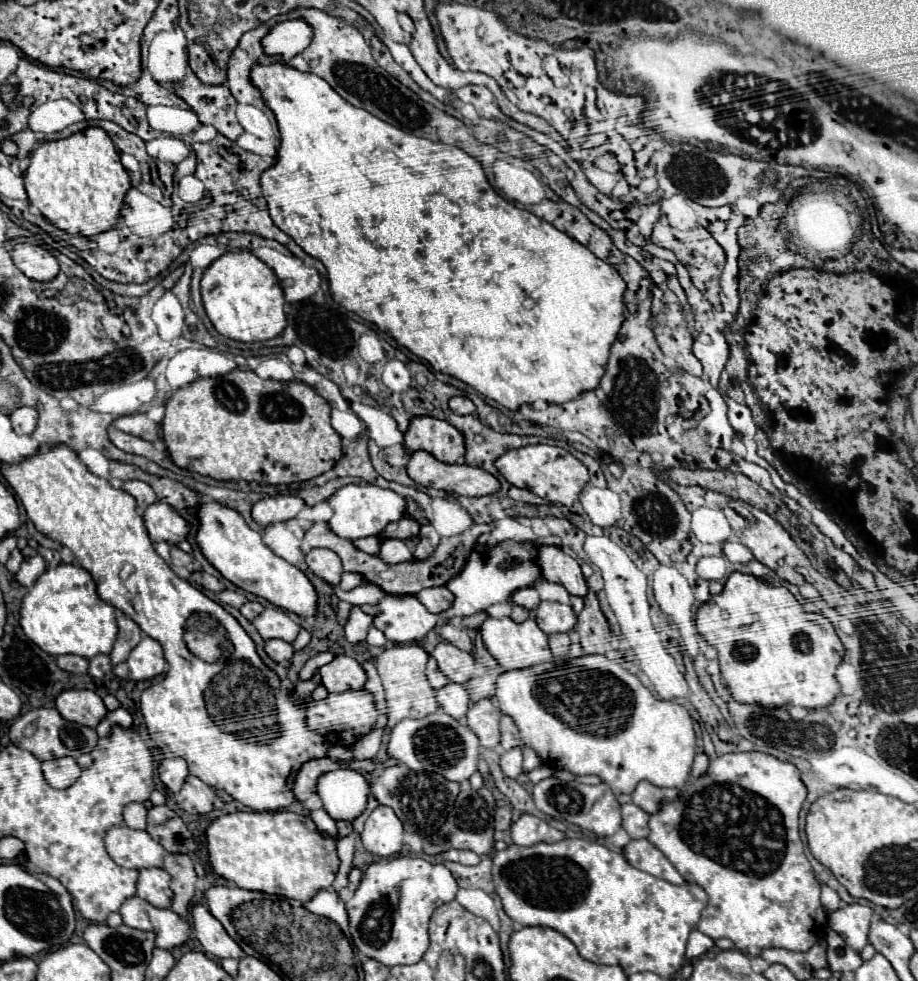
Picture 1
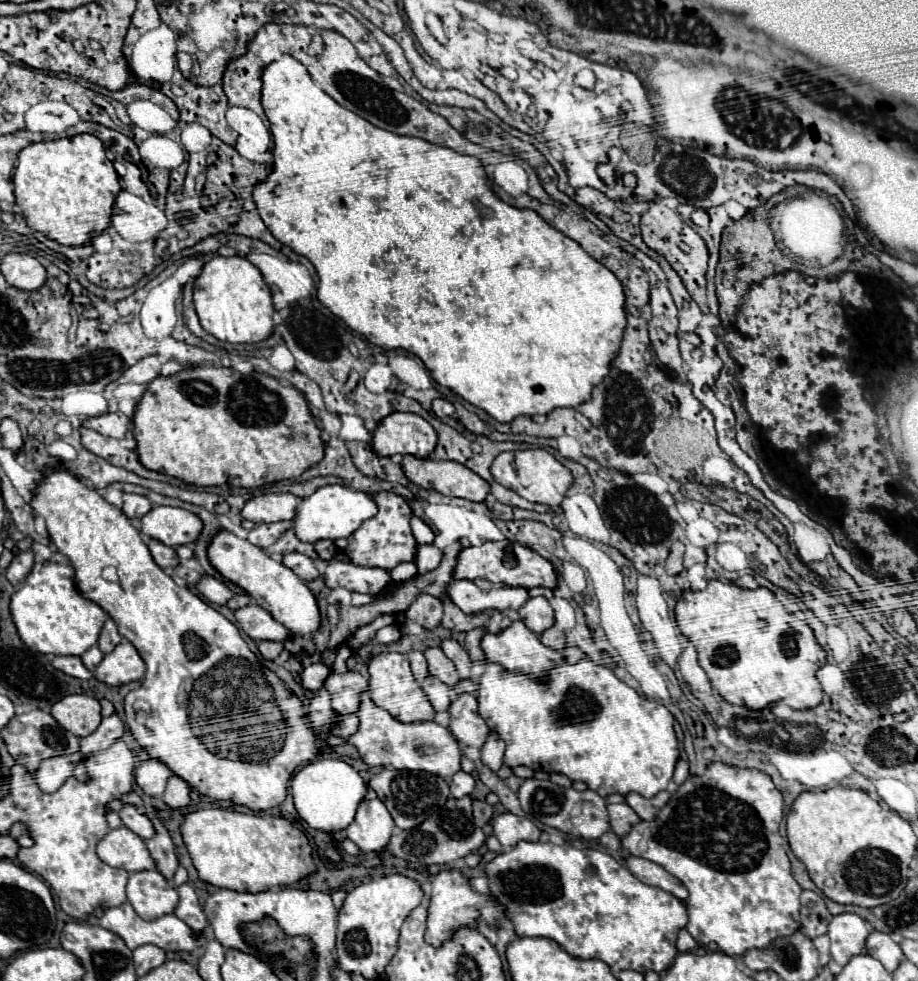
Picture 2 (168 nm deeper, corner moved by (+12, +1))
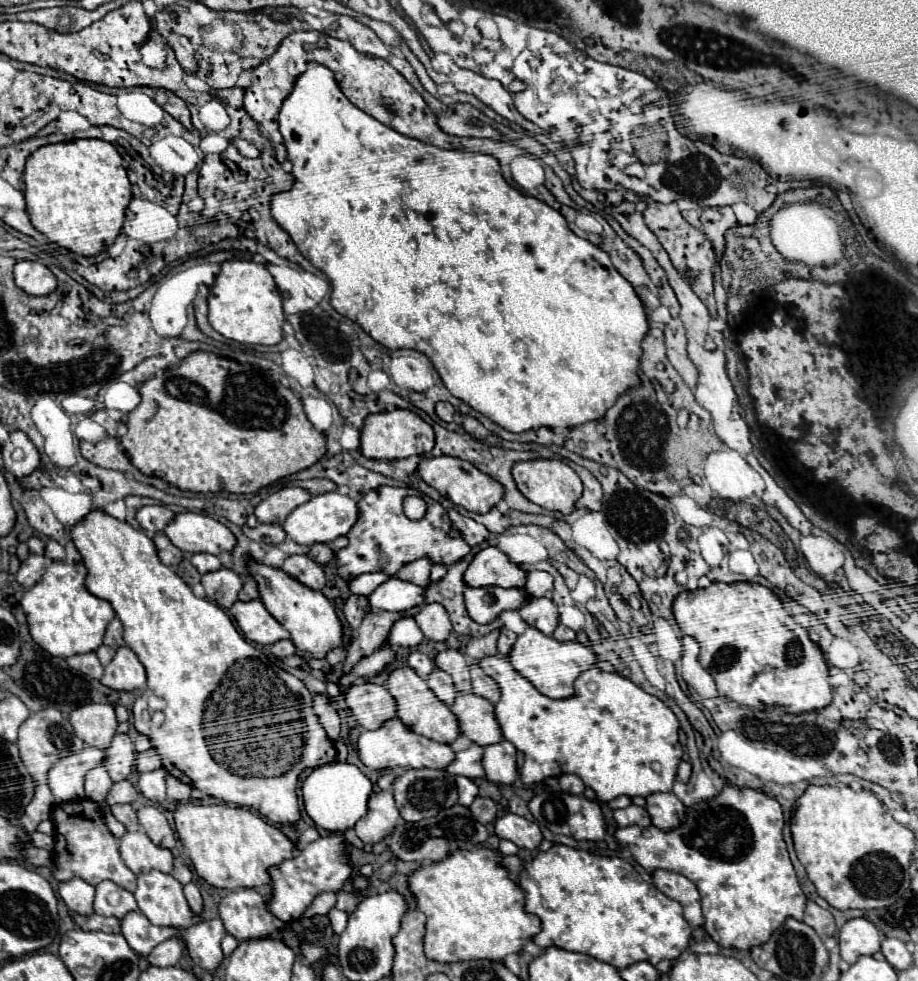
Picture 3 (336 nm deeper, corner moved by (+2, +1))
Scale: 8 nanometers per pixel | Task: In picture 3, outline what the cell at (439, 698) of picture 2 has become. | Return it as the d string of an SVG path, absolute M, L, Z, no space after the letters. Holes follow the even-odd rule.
M434 669L432 675L428 677L428 687L434 691L434 695L446 703L448 707L454 703L456 699L456 689L454 689L454 683L452 683L452 677L440 669Z

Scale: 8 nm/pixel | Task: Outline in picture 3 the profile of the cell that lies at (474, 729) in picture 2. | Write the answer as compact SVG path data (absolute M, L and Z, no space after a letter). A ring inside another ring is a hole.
M460 693L450 707L458 719L460 733L472 739L480 747L488 747L502 741L500 725L494 719L494 705L474 693Z

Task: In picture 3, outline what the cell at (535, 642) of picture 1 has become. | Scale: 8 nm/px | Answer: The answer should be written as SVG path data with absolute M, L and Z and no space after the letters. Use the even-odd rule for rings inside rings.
M526 627L526 631L512 645L508 659L522 677L526 677L542 695L552 699L566 699L568 695L572 695L574 679L596 663L596 655L590 651L590 647L578 641L558 643L554 637L544 635L536 627Z

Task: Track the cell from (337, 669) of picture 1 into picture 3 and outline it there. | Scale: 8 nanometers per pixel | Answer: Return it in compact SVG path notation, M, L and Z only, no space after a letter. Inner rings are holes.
M376 683L352 685L344 697L352 717L356 717L358 725L362 725L364 729L376 729L380 727L380 723L384 723L384 719L396 715L394 699L382 685Z

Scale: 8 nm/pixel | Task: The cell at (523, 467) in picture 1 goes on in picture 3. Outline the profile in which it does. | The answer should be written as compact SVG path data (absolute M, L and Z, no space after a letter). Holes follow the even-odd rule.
M532 459L532 461L518 461L512 467L512 477L518 487L518 491L530 499L532 503L550 509L550 511L560 511L562 515L568 515L574 511L574 505L578 497L582 495L582 481L576 475L572 467L558 459Z

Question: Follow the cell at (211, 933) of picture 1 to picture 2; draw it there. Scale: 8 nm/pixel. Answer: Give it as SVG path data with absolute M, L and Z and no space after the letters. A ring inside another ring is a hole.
M184 883L178 887L178 895L180 895L180 901L178 901L174 915L180 917L186 925L190 925L192 931L196 931L196 933L204 931L208 927L208 921L206 921L206 915L198 903L194 889L188 883Z

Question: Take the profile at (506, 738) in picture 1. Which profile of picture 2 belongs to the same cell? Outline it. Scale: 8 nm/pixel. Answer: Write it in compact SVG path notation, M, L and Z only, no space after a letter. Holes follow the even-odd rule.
M492 731L488 741L482 747L482 763L486 763L486 767L490 767L492 771L498 771L504 763L504 743L502 739Z

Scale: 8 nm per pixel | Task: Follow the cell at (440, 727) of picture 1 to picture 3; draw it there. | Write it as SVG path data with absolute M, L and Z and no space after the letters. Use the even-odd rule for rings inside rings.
M392 717L382 723L382 727L372 731L362 731L358 737L358 755L362 763L370 769L388 769L388 767L404 767L404 769L446 769L454 759L456 753L448 743L438 743L428 737L414 733L406 727L398 717Z

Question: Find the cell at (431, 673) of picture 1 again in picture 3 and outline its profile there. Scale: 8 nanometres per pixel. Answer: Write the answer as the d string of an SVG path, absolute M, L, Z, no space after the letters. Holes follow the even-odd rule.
M414 649L414 651L410 653L408 665L410 665L422 679L428 679L428 675L430 675L432 669L434 669L434 661L432 661L428 655L420 653L418 649Z

